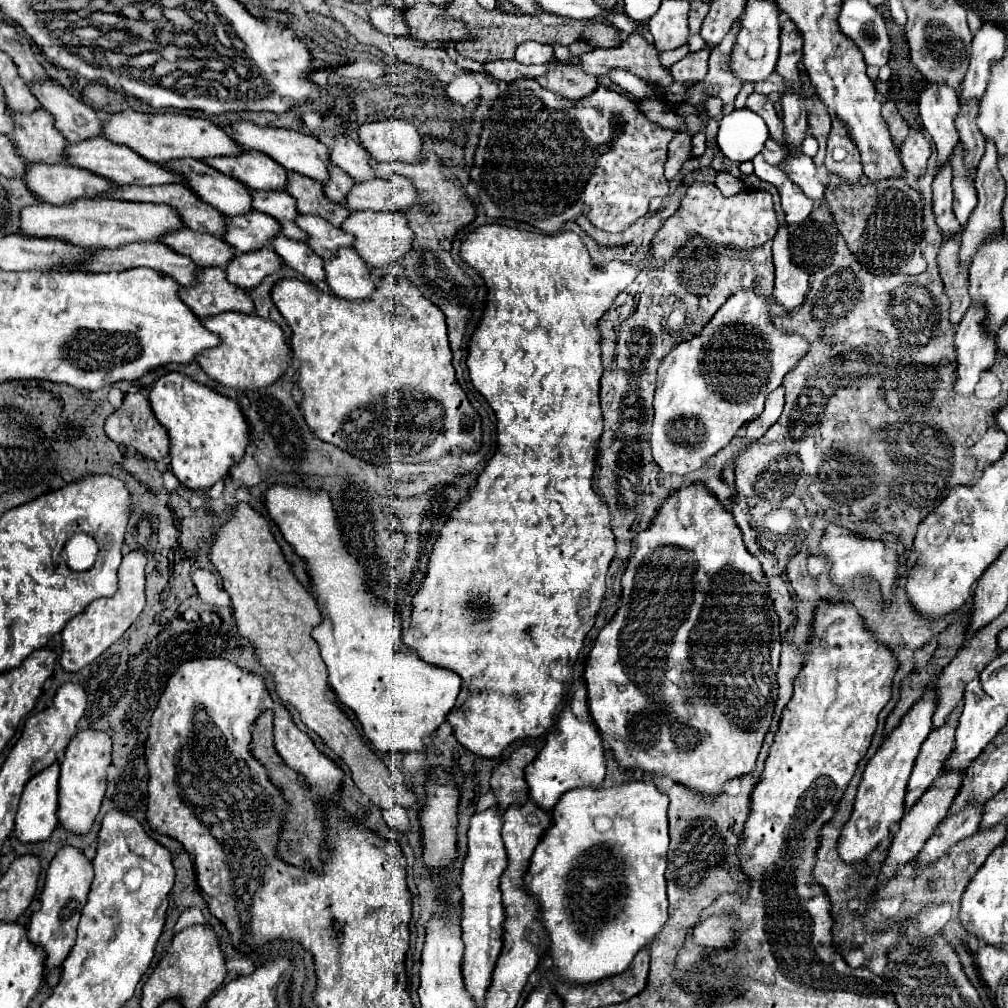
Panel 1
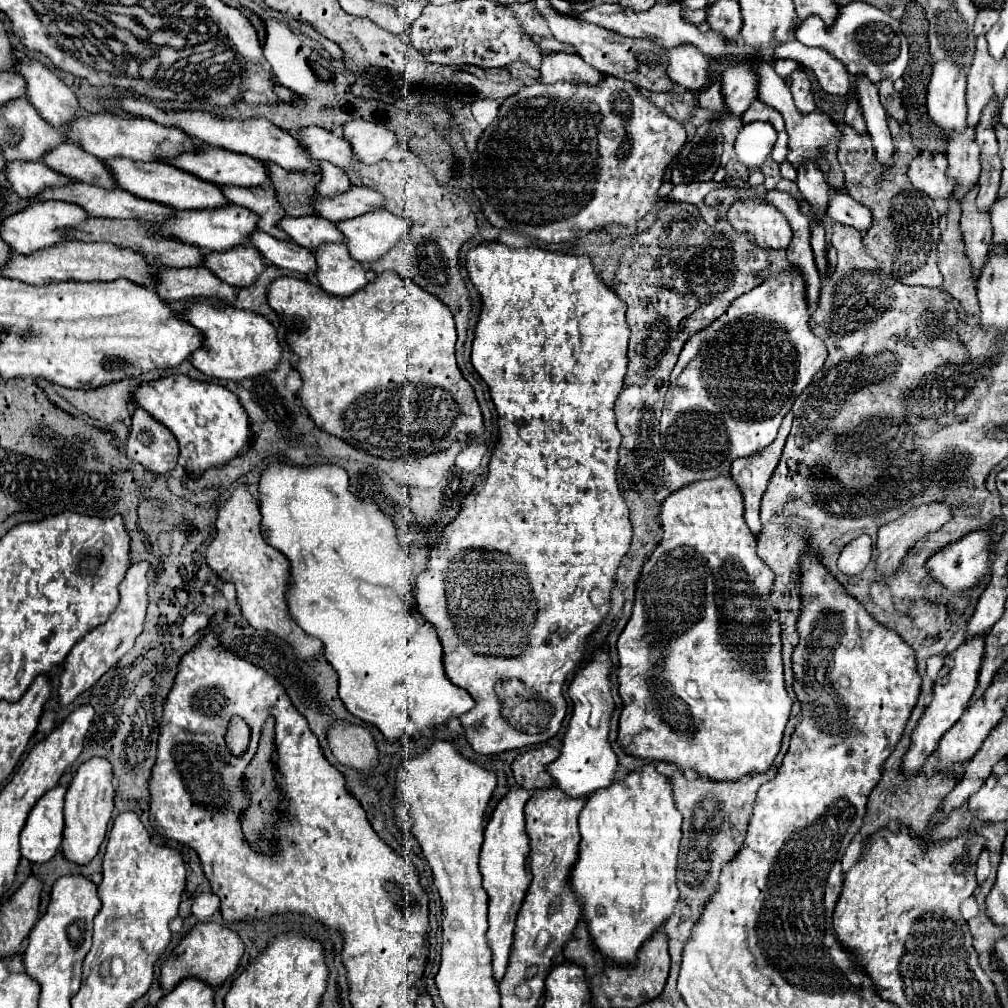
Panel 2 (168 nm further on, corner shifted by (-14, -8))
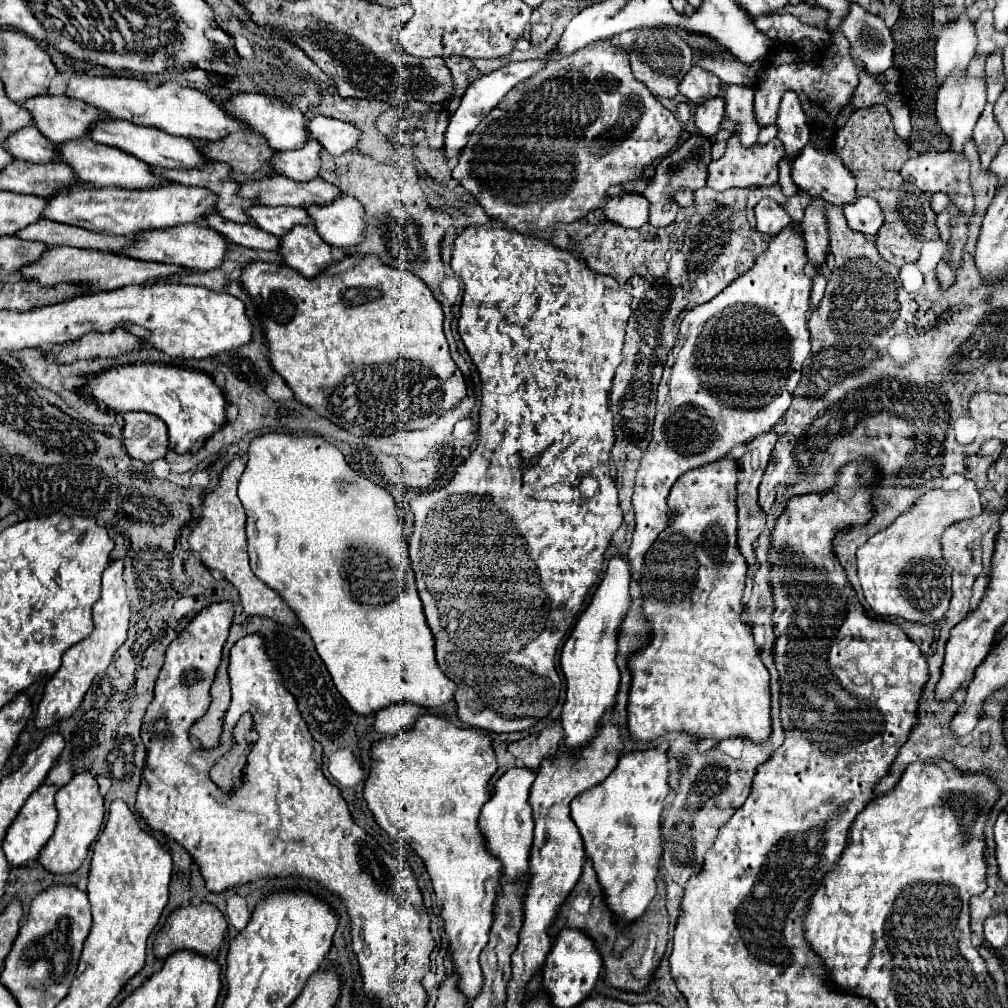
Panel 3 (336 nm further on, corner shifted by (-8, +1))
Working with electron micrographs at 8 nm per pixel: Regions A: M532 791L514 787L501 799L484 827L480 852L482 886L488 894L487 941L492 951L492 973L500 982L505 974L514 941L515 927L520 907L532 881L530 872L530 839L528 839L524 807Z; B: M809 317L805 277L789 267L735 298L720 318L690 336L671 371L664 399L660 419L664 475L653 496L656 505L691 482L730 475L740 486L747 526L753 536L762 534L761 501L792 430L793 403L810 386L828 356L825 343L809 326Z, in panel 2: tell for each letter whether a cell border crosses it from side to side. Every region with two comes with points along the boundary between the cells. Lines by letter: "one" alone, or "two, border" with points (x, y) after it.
A: one
B: two, border (791, 411), (782, 418), (772, 441), (758, 451), (737, 457), (730, 465), (730, 474)

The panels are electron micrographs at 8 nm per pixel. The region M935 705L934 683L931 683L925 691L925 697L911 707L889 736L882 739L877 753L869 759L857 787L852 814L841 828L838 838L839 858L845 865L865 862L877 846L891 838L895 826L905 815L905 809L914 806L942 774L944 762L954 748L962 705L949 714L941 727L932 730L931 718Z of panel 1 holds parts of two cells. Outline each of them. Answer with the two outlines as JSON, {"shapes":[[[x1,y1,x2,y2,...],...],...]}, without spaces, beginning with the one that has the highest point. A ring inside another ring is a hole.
{"shapes":[[[934,683,929,684,923,697,903,716,899,726,882,739,877,753,869,759,857,787,853,811,848,821,841,828,838,838,838,853,842,863,854,865,865,862,869,854,889,838,903,815,904,797,915,760,923,741,932,732,932,716,935,712,936,697]],[[959,705,949,714,944,724,932,730,923,741,907,784,904,809,914,806,933,781,942,774,944,762,954,748,961,711,962,705]]]}

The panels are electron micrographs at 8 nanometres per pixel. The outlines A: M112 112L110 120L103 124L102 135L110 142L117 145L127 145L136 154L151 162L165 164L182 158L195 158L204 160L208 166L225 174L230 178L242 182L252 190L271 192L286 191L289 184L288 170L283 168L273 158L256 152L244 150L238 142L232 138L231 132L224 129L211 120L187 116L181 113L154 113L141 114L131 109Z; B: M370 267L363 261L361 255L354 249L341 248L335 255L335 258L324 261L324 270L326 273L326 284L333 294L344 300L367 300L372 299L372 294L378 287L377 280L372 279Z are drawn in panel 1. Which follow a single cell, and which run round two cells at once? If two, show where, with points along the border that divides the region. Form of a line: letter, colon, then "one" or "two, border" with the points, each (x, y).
A: two, border (244, 150), (236, 155), (218, 155), (203, 159)
B: one

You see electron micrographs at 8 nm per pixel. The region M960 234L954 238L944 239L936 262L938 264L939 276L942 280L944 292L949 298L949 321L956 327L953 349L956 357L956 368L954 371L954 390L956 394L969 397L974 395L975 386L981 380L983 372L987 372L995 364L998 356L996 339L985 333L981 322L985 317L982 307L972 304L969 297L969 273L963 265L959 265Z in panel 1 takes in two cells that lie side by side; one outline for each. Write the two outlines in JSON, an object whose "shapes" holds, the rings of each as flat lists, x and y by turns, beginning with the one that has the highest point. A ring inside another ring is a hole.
{"shapes":[[[960,234,954,238,944,239,936,262,939,276,942,280,944,292,949,298,949,321,956,327,972,305,969,297,969,273,963,265,959,265]],[[972,304,967,313,956,326,953,349,956,357,956,368,954,371,954,390,956,394,969,397,974,395,975,386,981,380,983,372,987,372,995,364,998,356,996,339,985,333,981,322,985,317,982,307]]]}

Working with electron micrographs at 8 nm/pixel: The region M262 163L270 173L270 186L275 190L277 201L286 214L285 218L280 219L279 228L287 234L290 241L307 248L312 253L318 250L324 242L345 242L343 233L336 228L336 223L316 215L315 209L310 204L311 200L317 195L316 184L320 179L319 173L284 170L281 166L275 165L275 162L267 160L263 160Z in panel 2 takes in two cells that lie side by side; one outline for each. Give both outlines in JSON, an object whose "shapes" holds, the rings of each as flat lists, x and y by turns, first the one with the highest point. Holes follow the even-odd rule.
{"shapes":[[[262,161,270,173,270,186,275,190,277,201,286,216,316,215,310,202,317,195,319,173,284,170,275,162]],[[319,215,286,216,280,219,278,225,290,241,312,253,324,242,345,242,343,233,336,228,336,223]]]}

